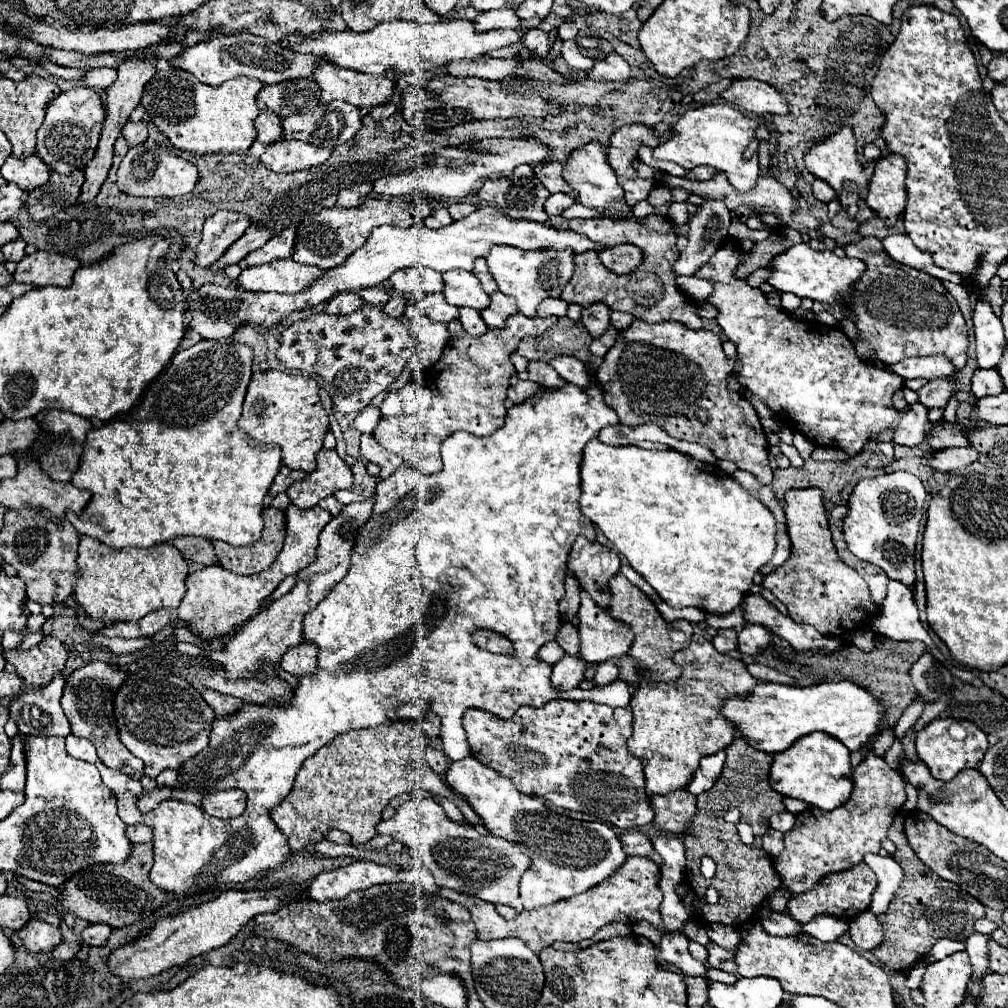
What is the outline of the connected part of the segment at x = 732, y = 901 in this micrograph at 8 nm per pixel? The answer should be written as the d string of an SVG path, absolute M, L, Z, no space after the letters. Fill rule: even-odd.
M736 737L732 745L726 749L726 763L720 779L712 789L706 793L698 795L698 813L692 821L692 833L684 837L684 847L686 847L686 883L704 897L706 889L712 885L718 889L718 903L708 905L704 903L702 907L702 919L704 923L722 923L730 927L738 927L754 919L754 907L760 905L766 895L772 893L772 889L780 887L780 877L774 871L772 857L762 849L760 837L768 829L768 821L774 813L786 811L784 807L784 797L782 793L776 793L770 787L768 773L772 765L772 755L762 753L758 749L752 749L744 737ZM730 807L738 807L742 817L740 821L748 823L754 831L754 841L752 845L740 843L740 835L734 823L724 823L722 813ZM702 857L712 857L716 861L716 875L712 879L704 879L700 875L700 859Z

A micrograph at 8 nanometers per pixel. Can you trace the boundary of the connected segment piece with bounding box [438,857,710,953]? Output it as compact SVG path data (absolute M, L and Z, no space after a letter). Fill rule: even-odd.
M628 857L626 863L606 881L590 887L586 893L580 893L576 897L558 901L554 905L546 905L546 907L538 907L532 911L522 911L516 919L508 921L504 917L500 917L494 909L494 905L478 899L478 897L470 897L452 889L440 889L440 897L446 897L448 901L460 903L464 905L470 915L472 921L476 923L476 937L478 941L494 941L494 939L506 939L506 937L516 937L520 941L524 941L534 953L540 953L542 949L550 947L554 941L566 941L566 943L580 943L582 939L592 937L598 929L602 929L608 923L628 923L634 925L636 921L650 921L654 927L660 929L662 935L684 935L690 941L696 941L700 945L708 945L708 937L706 937L706 929L704 925L682 925L678 931L668 931L662 915L660 915L660 905L662 905L662 889L658 887L660 881L660 867L646 857Z

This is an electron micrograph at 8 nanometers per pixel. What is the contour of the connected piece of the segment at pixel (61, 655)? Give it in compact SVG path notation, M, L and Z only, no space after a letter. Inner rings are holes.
M54 635L45 636L32 649L26 651L4 649L2 655L8 663L16 667L16 673L34 687L42 687L50 683L54 673L62 671L68 659L64 645Z

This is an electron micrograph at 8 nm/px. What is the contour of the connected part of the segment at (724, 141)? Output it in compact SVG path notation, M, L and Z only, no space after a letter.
M722 101L688 109L670 127L668 137L654 149L654 159L674 161L684 169L692 169L698 165L712 165L714 169L724 171L728 175L728 181L738 191L750 191L756 185L756 177L760 173L758 157L752 157L752 161L744 161L742 151L754 137L758 125L760 125L758 119L752 119L748 113L744 115L734 105Z

